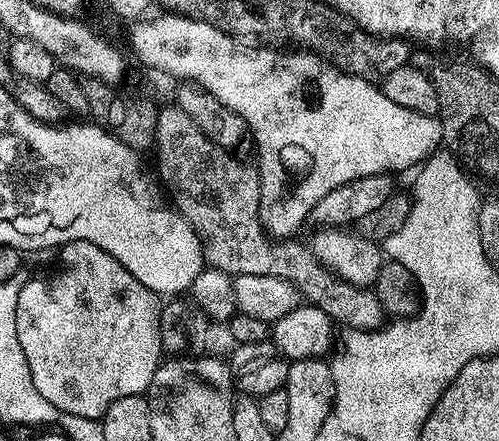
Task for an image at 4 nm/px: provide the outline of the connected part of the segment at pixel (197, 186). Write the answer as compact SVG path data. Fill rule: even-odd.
M175 105L169 107L161 107L157 113L157 120L153 129L153 145L152 150L157 151L157 175L160 186L167 192L168 198L171 200L172 206L183 216L191 225L191 229L196 233L198 241L201 243L201 255L205 259L206 264L215 269L219 269L223 273L234 277L239 275L258 275L259 277L283 277L283 281L291 281L291 285L295 285L295 289L299 289L302 300L308 306L323 309L323 313L327 313L327 317L334 324L342 323L342 328L350 331L372 331L382 326L386 322L387 316L385 310L379 305L379 301L375 297L375 293L369 287L356 287L351 285L343 277L339 277L334 271L322 265L313 255L312 246L300 243L300 238L274 238L273 235L266 230L264 224L261 223L261 173L260 170L252 162L244 163L241 159L236 159L234 152L227 147L220 147L211 142L207 136L202 133L197 126L191 121L191 117L187 117L187 113L183 113L183 109L179 109Z

